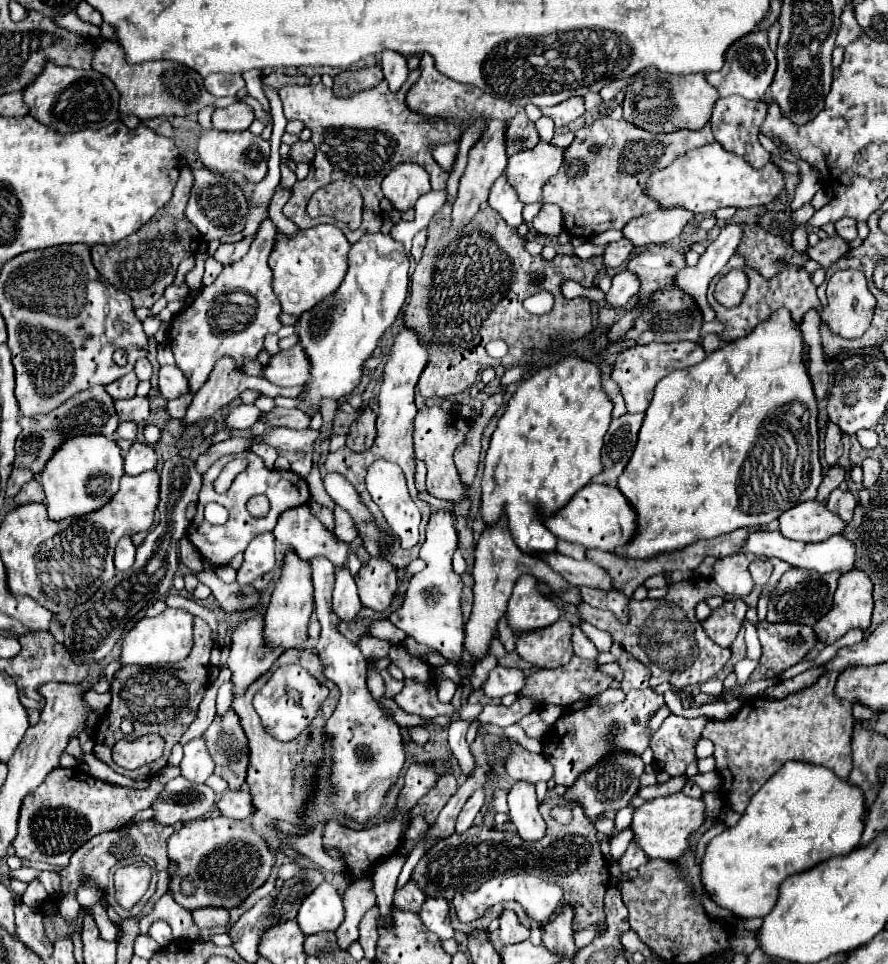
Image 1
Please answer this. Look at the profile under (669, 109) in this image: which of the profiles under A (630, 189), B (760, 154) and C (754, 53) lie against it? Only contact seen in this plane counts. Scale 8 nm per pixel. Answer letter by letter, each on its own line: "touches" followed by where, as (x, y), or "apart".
A: touches (663, 132)
B: touches (712, 109)
C: touches (712, 86)

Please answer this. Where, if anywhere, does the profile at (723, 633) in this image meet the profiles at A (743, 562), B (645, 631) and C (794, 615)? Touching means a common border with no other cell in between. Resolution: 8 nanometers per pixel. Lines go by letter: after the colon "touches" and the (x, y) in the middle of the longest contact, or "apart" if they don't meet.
A: touches (734, 597)
B: touches (712, 639)
C: apart

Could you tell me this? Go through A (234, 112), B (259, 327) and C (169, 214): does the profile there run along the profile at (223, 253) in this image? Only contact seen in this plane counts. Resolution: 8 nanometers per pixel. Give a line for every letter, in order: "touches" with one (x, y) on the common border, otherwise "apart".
A: apart
B: touches (242, 256)
C: apart

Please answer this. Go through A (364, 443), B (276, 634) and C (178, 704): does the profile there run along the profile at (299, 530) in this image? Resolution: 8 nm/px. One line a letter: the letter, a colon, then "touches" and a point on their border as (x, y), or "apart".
A: apart
B: touches (298, 555)
C: apart

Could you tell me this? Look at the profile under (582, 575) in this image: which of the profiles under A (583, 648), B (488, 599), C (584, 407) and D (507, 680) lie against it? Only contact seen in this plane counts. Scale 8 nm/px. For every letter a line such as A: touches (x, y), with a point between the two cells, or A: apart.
A: apart
B: touches (552, 568)
C: touches (544, 552)
D: apart

